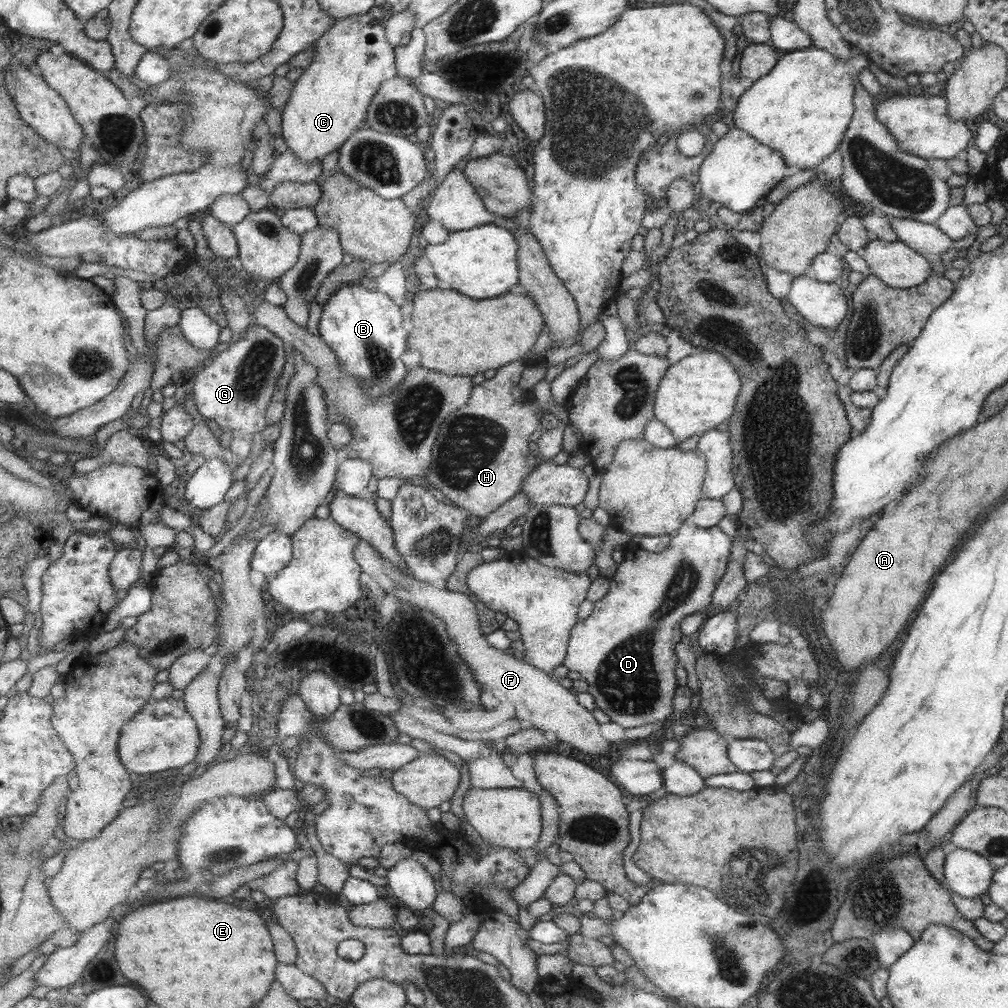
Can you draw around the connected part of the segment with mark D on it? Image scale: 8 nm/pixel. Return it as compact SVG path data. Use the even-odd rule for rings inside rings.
M684 522L676 530L675 535L671 537L668 548L661 553L651 553L643 550L637 550L637 552L629 553L624 550L622 561L617 565L616 571L613 576L609 578L610 585L606 594L594 602L593 610L588 617L582 618L575 624L569 635L569 648L567 658L564 660L564 666L568 670L574 670L579 673L579 676L586 682L587 694L593 697L594 705L605 716L609 716L611 722L619 724L623 728L635 728L635 726L643 726L645 724L653 724L654 722L665 721L665 718L669 718L673 711L673 696L675 696L675 674L673 674L673 668L675 668L675 656L673 656L673 644L677 640L683 638L683 633L679 632L679 623L683 622L684 616L694 612L701 612L705 610L709 604L712 603L712 594L716 590L717 585L724 576L724 572L727 569L728 557L731 555L731 538L721 532L717 525L709 528L697 528L693 525L687 525Z

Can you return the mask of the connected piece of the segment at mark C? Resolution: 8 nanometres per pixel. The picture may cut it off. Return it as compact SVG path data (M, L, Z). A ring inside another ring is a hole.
M369 13L337 19L336 23L316 40L313 46L315 58L295 83L281 114L282 132L287 144L303 161L321 161L339 146L341 148L359 130L359 124L368 115L368 108L381 85L397 76L393 47L387 36L387 22L381 26L379 19L373 18Z

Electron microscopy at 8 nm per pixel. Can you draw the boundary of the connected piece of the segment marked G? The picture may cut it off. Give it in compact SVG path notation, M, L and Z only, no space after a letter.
M255 325L243 337L220 349L211 363L201 370L191 388L198 412L214 420L222 432L232 432L231 450L245 460L255 442L255 434L267 428L267 409L273 401L284 373L288 345L271 330Z

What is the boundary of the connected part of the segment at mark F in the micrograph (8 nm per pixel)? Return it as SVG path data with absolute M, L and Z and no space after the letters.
M361 540L355 554L362 571L370 575L385 593L392 594L401 601L410 602L419 609L428 610L445 623L451 640L469 665L482 691L492 692L499 702L512 702L516 718L521 723L525 722L544 730L554 735L555 739L566 742L568 746L587 755L606 756L610 743L599 734L599 724L593 719L591 712L579 706L576 696L543 669L529 664L525 659L517 660L515 656L491 646L487 635L481 630L478 608L468 594L449 591L447 588L435 588L427 582L415 580L398 569L394 562L381 556L369 542Z

